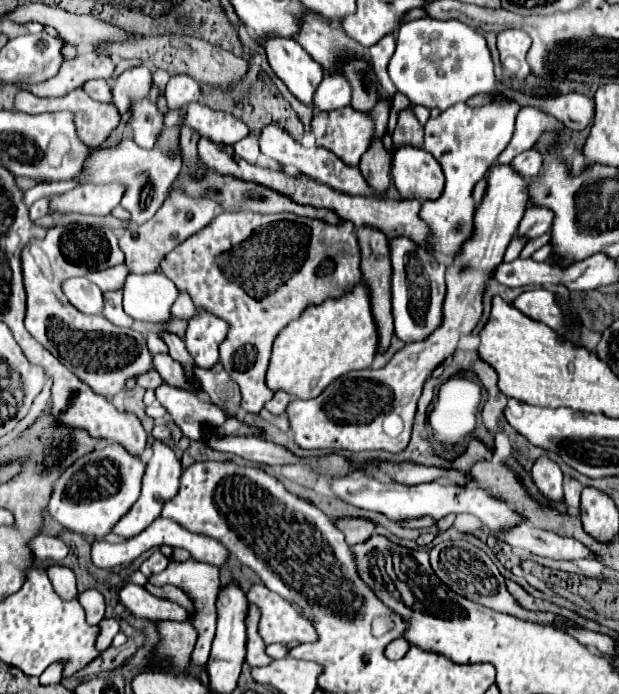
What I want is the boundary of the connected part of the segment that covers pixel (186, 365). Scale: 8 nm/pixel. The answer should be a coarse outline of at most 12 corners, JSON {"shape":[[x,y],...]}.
{"shape":[[160,334],[170,354],[182,364],[186,380],[200,394],[198,378],[194,376],[194,360],[186,350],[184,340],[176,334]]}

